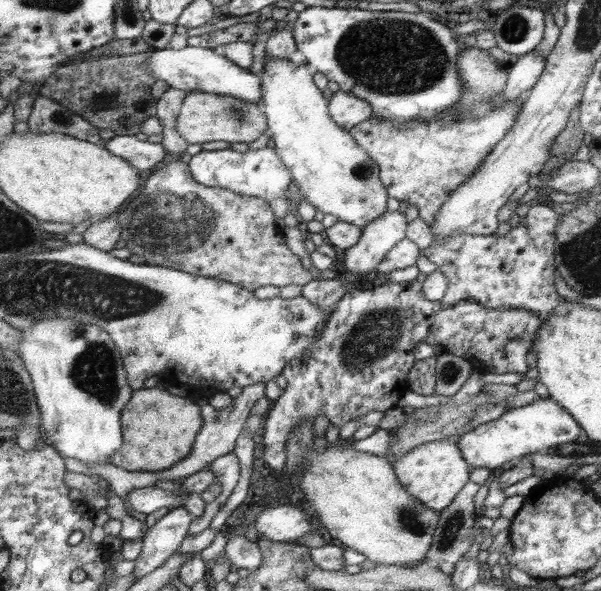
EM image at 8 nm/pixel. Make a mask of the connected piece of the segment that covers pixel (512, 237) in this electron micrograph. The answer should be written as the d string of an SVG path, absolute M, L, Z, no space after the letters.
M533 202L526 216L516 218L512 230L504 237L498 237L496 234L490 236L461 234L447 238L444 242L434 238L434 243L421 251L421 254L436 264L438 271L448 279L446 294L439 303L448 308L460 301L477 301L479 305L489 309L534 311L540 321L546 320L549 313L562 301L566 301L558 295L554 283L555 232L560 218L562 215L556 213L550 206Z

